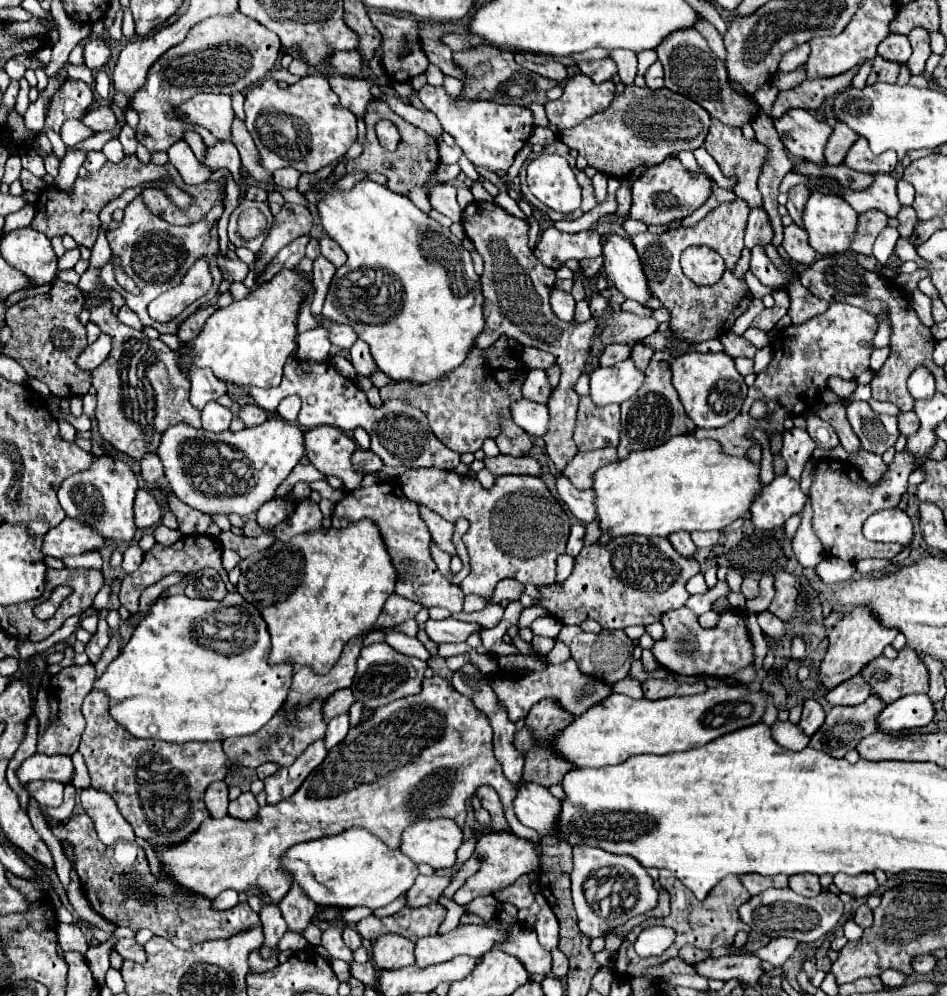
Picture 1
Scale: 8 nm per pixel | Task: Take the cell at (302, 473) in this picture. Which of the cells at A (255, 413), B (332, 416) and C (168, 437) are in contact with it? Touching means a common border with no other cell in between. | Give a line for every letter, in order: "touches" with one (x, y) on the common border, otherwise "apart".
A: apart
B: apart
C: touches (284, 480)

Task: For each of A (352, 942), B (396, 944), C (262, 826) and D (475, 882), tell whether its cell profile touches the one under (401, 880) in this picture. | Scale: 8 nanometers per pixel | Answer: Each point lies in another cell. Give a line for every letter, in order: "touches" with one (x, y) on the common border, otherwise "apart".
A: apart
B: apart
C: touches (329, 836)
D: apart

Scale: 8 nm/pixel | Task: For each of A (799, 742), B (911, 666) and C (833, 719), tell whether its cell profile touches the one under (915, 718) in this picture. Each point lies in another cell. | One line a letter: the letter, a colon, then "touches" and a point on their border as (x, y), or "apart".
A: apart
B: touches (905, 696)
C: touches (876, 715)

